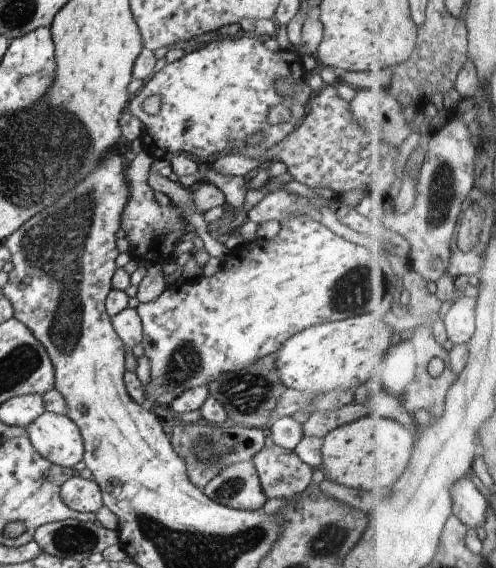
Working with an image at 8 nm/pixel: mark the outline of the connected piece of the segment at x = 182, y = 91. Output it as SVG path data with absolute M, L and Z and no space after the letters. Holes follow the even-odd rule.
M242 32L235 38L218 38L211 43L207 43L203 48L194 49L193 52L183 55L179 60L167 64L159 70L151 80L138 90L130 99L127 108L129 114L139 118L143 122L141 137L142 150L145 150L154 160L167 159L175 154L185 153L195 158L205 167L212 164L214 160L222 155L229 155L236 150L245 148L245 140L259 132L259 130L269 129L269 142L277 146L278 142L288 134L291 134L301 124L303 118L304 104L308 102L311 95L311 87L307 84L307 79L302 86L296 84L297 92L293 96L281 96L275 88L277 80L290 80L293 76L293 66L301 65L301 57L295 52L287 49L272 51L265 47L259 36L254 33ZM149 96L161 96L161 110L153 115L143 112L141 104ZM285 104L291 110L291 118L281 124L273 124L271 127L267 122L267 114L273 106Z

